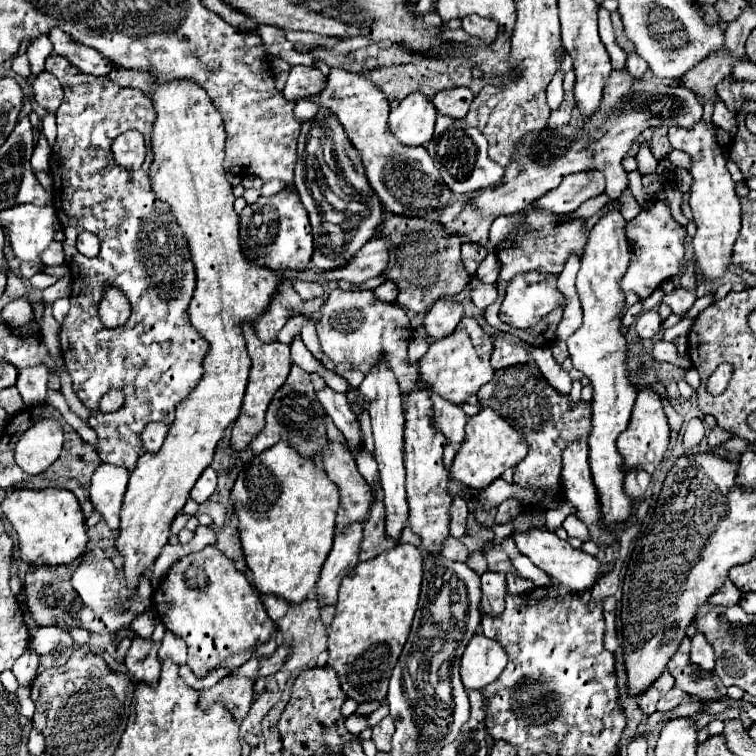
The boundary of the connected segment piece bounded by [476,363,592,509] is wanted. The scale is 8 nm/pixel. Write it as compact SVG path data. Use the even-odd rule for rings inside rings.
M532 363L506 367L494 373L494 379L486 383L478 393L482 407L492 407L500 413L512 427L516 427L528 441L528 455L514 467L514 481L526 481L530 487L546 489L546 499L536 505L540 509L556 509L562 501L558 497L560 487L560 467L562 451L568 443L590 433L590 403L580 401L576 409L568 407L568 397L558 395L556 389L548 385L540 369Z

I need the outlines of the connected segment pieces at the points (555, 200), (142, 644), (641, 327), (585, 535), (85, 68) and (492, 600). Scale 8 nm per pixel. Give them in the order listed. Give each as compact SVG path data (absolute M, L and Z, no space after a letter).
M588 169L582 173L572 173L572 175L566 175L556 189L540 197L538 205L544 211L570 213L570 211L576 211L590 197L602 195L604 187L606 187L606 181L602 171Z
M142 637L132 639L132 645L126 653L124 663L136 681L148 683L148 685L158 683L158 677L160 677L158 649L160 649L160 643L152 639L142 639Z
M646 311L638 317L636 321L636 333L640 339L654 339L654 335L658 333L660 329L660 317L656 311Z
M568 516L562 524L569 537L579 538L583 542L590 541L590 536L586 525L576 516Z
M52 27L48 37L50 37L52 45L54 45L54 51L58 55L62 55L64 59L68 59L82 73L88 73L88 75L108 75L110 73L110 69L112 69L110 61L106 61L102 55L98 55L98 51L92 51L86 45L74 43L58 27Z
M486 571L482 575L482 613L484 615L500 615L504 611L506 597L506 575Z

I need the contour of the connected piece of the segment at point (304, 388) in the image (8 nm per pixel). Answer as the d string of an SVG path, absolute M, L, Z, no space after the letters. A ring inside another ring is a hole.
M292 365L286 383L272 397L268 411L266 411L266 427L262 429L258 437L254 437L254 441L250 443L250 449L254 453L262 453L268 447L276 445L280 439L286 441L290 447L294 447L306 459L310 457L314 459L316 455L320 455L322 447L328 443L326 429L324 429L324 409L318 403L316 391L312 389L310 375L302 371L298 365Z

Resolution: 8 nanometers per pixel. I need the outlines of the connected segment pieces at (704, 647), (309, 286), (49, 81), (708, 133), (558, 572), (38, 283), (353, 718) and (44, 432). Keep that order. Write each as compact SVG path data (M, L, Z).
M696 633L692 637L692 657L690 661L694 665L698 665L702 671L712 673L714 671L714 651L710 647L710 643L706 643L702 633Z
M294 281L292 287L298 291L298 295L302 299L314 299L314 297L322 297L324 295L322 285L312 283L312 281Z
M44 71L44 73L40 73L36 77L36 81L32 83L32 89L34 89L34 99L46 111L52 111L54 113L60 107L62 97L64 97L64 91L62 91L58 79L54 75L50 75L48 71Z
M700 119L694 127L670 127L668 139L674 149L688 153L692 161L688 171L694 179L690 187L690 207L694 223L698 227L698 233L692 239L696 267L706 281L720 279L728 269L728 263L732 259L732 247L740 231L740 199L734 191L736 183L726 169L728 155L724 149L720 149L716 141L716 125L706 123L704 119Z
M542 529L516 531L514 541L516 541L516 547L520 549L522 555L526 555L536 567L540 567L548 577L560 581L564 587L572 589L574 593L582 593L582 591L592 589L592 585L598 577L598 569L600 569L600 563L596 557L592 557L580 549L574 549L568 541L560 539L556 533L546 531L546 529L544 531Z
M40 272L32 277L32 286L43 290L54 284L57 280L58 278L56 276L47 275L44 272Z
M350 715L348 719L346 719L346 727L348 727L348 731L352 733L352 735L360 735L364 729L366 729L366 719L364 717L360 717L360 715Z
M42 419L32 425L16 445L16 463L26 473L46 471L62 451L64 433L56 419Z

